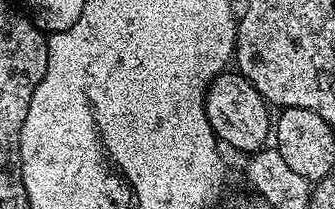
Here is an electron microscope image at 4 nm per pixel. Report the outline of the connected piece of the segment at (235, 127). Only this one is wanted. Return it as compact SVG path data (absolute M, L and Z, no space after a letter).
M226 70L213 79L205 95L205 109L207 110L207 122L211 122L211 130L226 149L229 147L237 152L252 154L260 152L270 143L271 112L269 116L269 111L271 111L271 105L240 72Z

